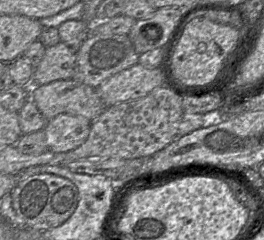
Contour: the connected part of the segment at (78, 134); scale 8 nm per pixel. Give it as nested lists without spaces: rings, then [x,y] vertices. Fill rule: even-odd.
[[[59,114],[44,127],[47,148],[66,153],[78,148],[89,136],[92,122],[80,115]]]

